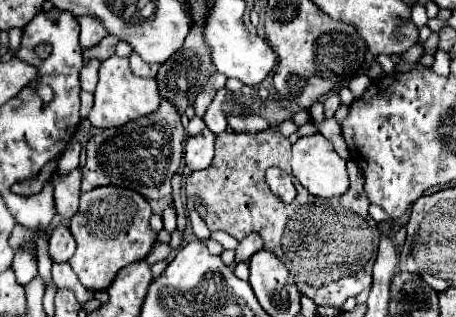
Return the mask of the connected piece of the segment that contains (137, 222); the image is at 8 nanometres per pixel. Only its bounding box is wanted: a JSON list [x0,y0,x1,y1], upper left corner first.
[69,186,157,292]

